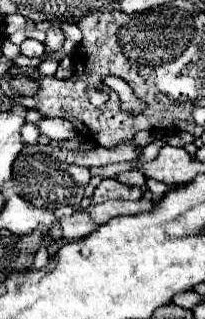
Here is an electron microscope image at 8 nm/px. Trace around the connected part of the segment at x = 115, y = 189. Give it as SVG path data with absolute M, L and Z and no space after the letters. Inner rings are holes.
M103 180L95 192L93 192L93 202L105 202L105 200L117 200L119 196L123 196L123 186L121 186L121 194L119 194L119 186L117 186L117 180Z

